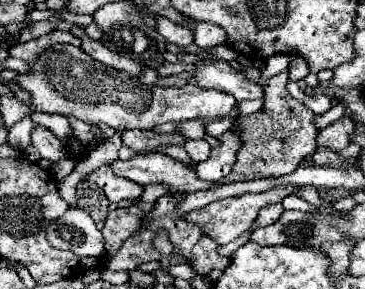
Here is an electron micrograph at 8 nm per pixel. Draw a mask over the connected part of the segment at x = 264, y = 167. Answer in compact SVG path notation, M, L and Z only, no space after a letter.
M282 70L280 74L272 76L264 84L264 106L250 116L238 116L234 124L238 124L240 136L242 136L242 148L238 150L238 160L232 168L232 172L220 180L220 184L240 182L240 180L258 180L258 178L270 178L270 176L284 176L296 170L298 162L312 154L316 148L316 128L314 128L314 114L304 108L298 100L290 96L286 90L288 82L288 70Z

